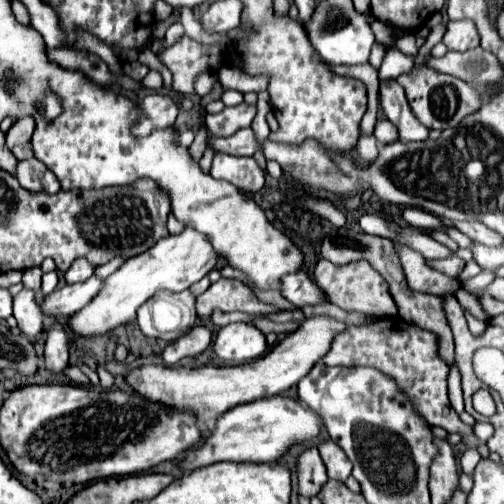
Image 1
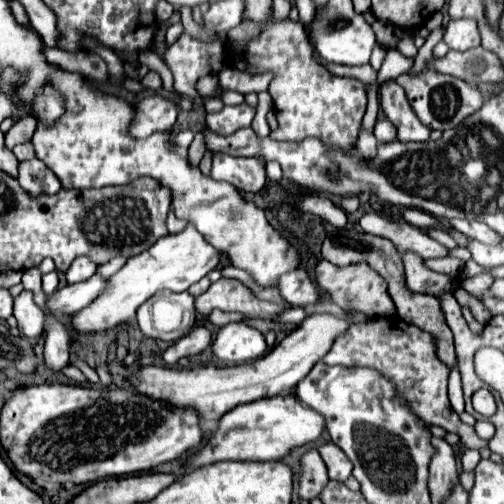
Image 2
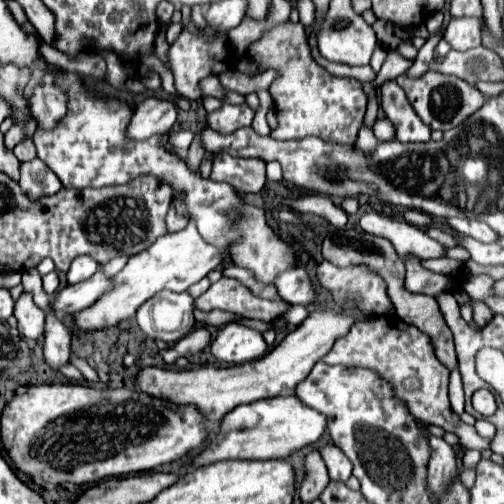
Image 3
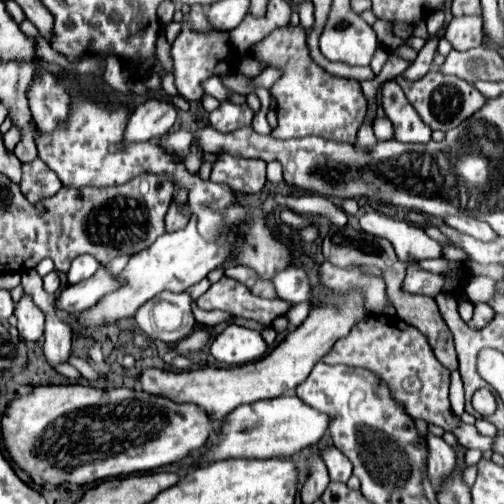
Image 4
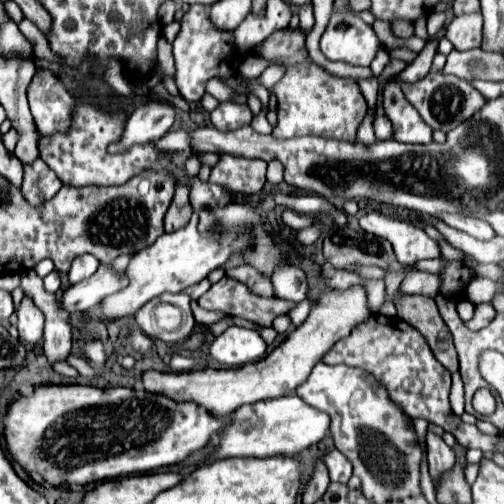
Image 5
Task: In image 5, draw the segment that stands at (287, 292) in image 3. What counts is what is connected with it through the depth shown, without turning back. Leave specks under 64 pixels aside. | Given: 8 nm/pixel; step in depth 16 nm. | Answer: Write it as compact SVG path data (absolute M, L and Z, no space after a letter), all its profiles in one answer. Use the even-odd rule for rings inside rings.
M284 266L284 268L276 270L274 276L272 276L272 284L274 284L278 298L290 300L294 304L310 298L308 280L306 280L306 274L304 274L302 268Z

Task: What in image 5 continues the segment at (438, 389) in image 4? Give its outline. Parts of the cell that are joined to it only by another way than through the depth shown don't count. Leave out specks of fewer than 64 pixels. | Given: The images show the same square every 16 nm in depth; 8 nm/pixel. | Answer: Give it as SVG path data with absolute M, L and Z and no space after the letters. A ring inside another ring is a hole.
M372 314L366 322L358 324L346 338L338 340L332 346L332 350L322 358L322 362L360 366L362 370L372 372L378 378L378 382L382 382L388 388L390 398L410 418L424 418L436 426L442 426L446 432L452 432L464 448L496 452L496 436L486 436L476 426L464 424L450 410L450 402L448 402L450 372L434 358L424 336L412 326L406 328L404 320L392 318L392 326L390 326L388 316Z

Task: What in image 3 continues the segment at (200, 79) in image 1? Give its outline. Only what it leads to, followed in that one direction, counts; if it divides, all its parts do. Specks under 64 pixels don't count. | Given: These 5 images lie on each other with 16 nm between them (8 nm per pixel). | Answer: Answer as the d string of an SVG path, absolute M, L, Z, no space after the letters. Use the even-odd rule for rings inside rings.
M212 74L212 76L206 76L206 78L202 78L200 82L198 82L198 88L200 88L200 92L202 92L202 96L216 96L216 98L224 98L224 94L226 94L226 90L218 84L220 80L218 80L218 76L216 74Z

